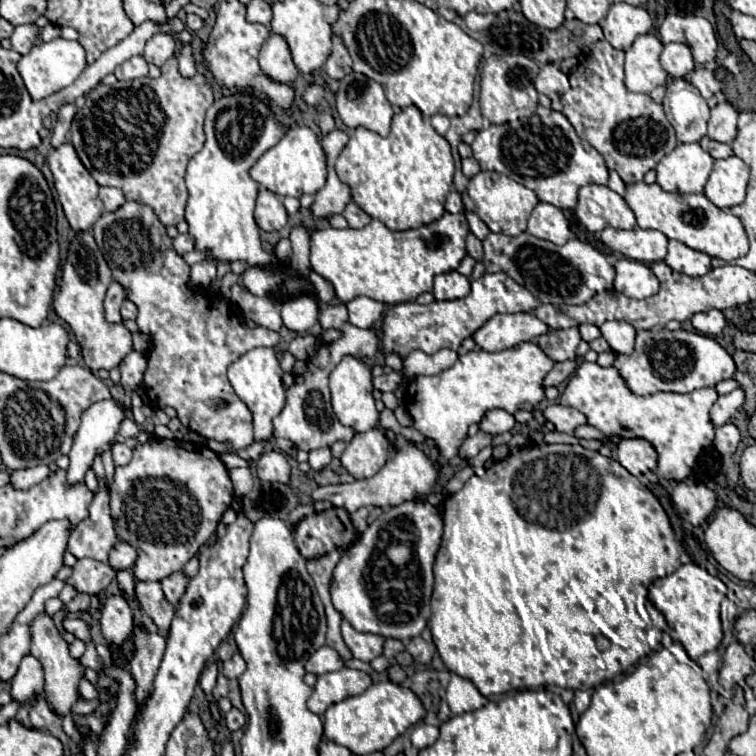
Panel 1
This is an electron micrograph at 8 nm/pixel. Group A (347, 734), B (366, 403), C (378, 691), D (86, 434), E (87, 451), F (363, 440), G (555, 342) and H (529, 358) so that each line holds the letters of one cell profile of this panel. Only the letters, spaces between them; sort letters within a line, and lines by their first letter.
A C
B
D E
F
G
H

